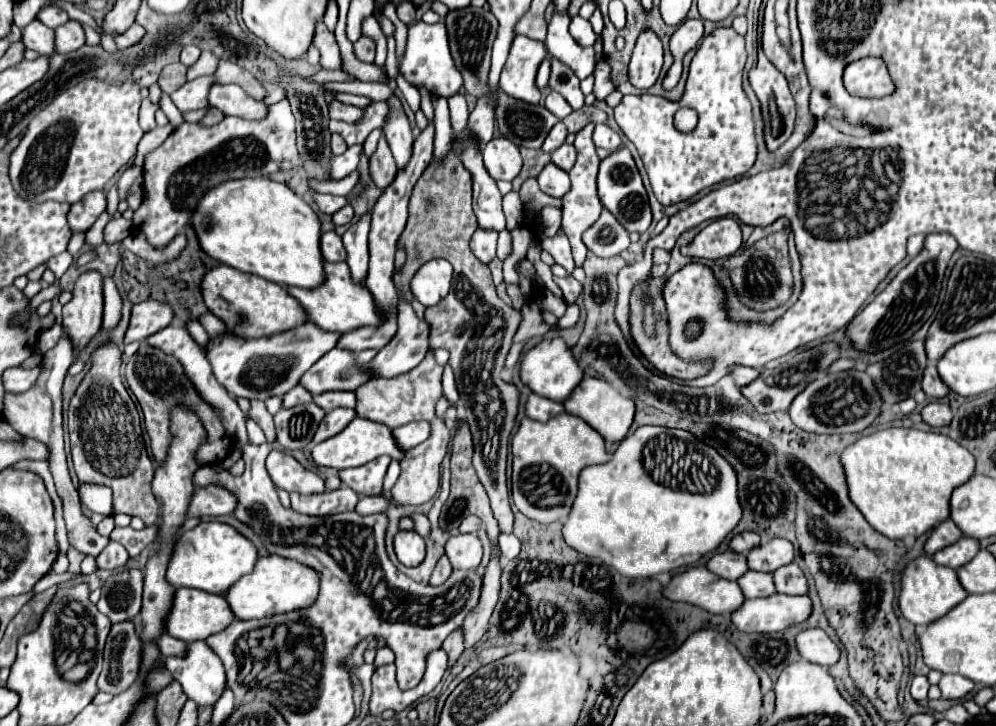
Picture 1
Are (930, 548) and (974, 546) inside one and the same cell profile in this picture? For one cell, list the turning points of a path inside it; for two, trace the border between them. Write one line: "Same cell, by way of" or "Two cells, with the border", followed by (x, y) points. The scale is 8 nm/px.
Two cells, with the border (932, 557), (938, 551), (943, 550), (943, 548), (951, 546), (951, 544), (956, 544), (964, 535)

